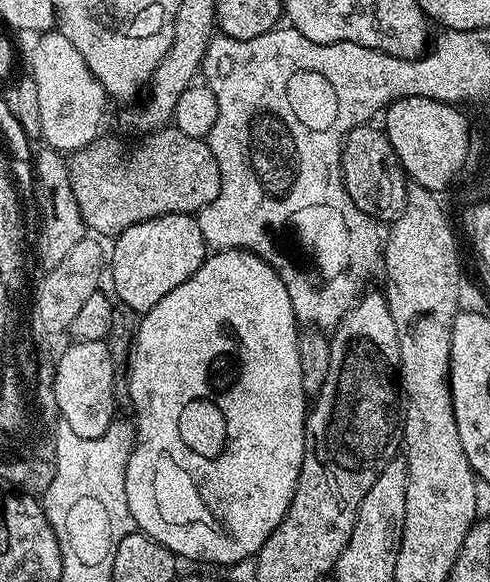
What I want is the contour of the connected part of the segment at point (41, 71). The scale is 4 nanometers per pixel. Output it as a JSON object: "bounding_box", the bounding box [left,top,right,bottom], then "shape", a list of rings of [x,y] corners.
{"bounding_box":[30,33,109,153],"shape":[[[43,33],[31,55],[30,78],[37,81],[37,102],[41,105],[42,142],[56,151],[74,153],[100,138],[99,126],[107,111],[109,96],[97,77],[77,53],[73,41],[58,33]]]}

